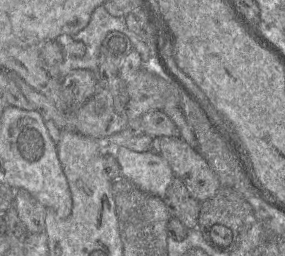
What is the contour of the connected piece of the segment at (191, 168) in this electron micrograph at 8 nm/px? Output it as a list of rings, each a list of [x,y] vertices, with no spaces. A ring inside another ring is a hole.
[[[161,137],[160,155],[200,203],[213,198],[221,182],[203,156],[180,137]]]

